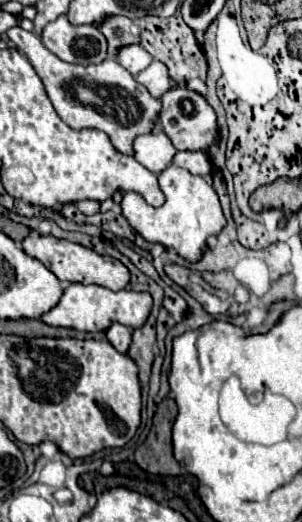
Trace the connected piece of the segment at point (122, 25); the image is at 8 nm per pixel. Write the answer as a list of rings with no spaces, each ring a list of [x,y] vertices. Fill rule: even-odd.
[[[124,16],[106,18],[102,24],[98,24],[98,28],[100,28],[100,32],[104,32],[104,36],[108,40],[108,54],[110,56],[116,56],[116,48],[120,48],[124,44],[134,44],[140,40],[138,36],[134,36],[130,32],[132,20],[124,18]]]

